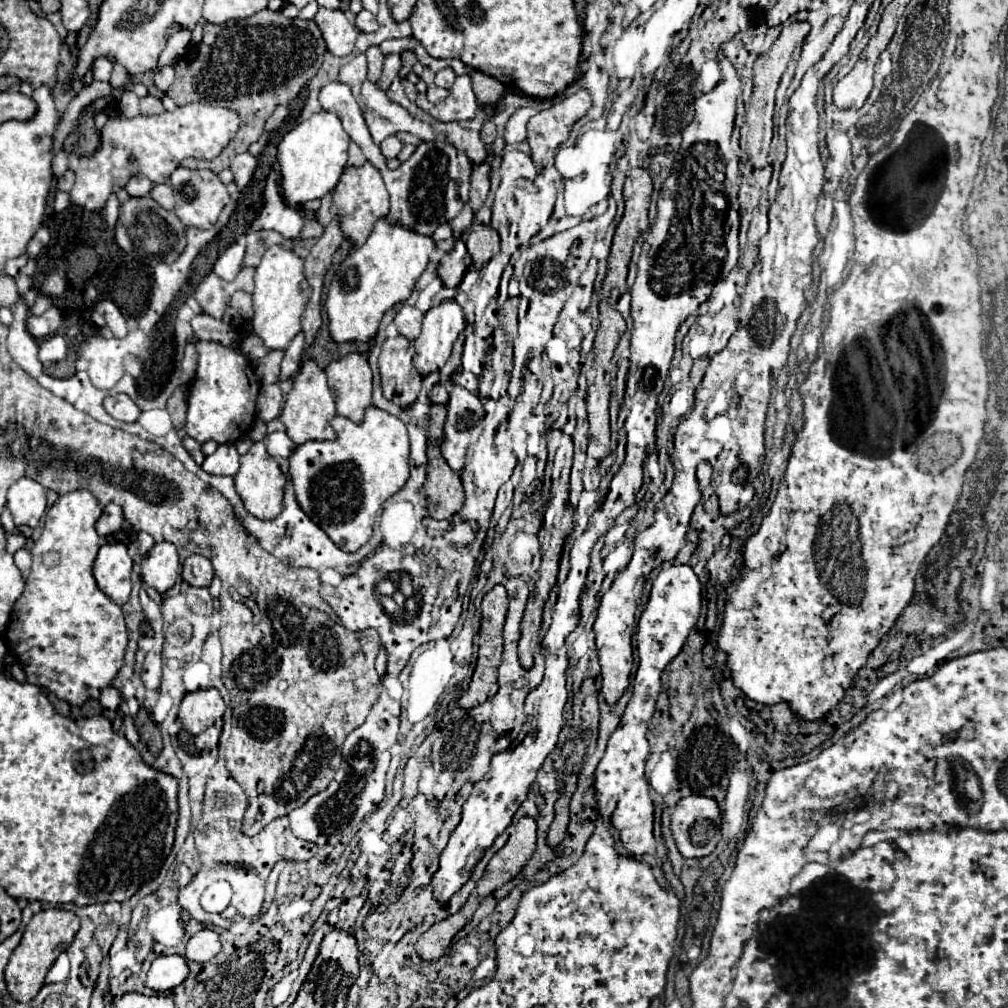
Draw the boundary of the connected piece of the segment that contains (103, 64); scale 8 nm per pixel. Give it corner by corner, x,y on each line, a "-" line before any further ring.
98,58
96,60
96,76
94,76
94,80
108,82
110,74
112,74
112,62
108,58

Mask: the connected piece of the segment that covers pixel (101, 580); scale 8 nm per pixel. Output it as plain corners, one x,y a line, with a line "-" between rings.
122,542
102,544
94,560
94,578
98,588
120,606
126,604
130,596
132,564
128,548

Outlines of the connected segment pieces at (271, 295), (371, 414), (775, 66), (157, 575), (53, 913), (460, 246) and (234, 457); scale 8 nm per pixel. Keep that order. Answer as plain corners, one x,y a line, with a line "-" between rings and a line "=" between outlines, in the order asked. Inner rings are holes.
270,246
262,256
254,274
254,294
252,294
252,334
262,340
268,350
286,350
290,340
300,332
300,318
306,306
300,282
304,280
304,262
292,250
280,246
=
370,406
366,410
364,422
354,424
352,420
344,416
336,416
330,426
336,432
336,440
324,440
324,442
306,442
298,446
290,456
290,480
292,488
298,500
298,506
304,510
304,514
318,524
328,538
344,552
356,552
360,546
364,546
372,538
374,518
382,506
384,500
388,500
392,494
396,494
408,480
408,454
410,454
410,440
406,432
406,424
380,410
=
792,22
786,24
780,32
780,38
770,46
768,52
760,54
754,62
754,72
752,72
752,80
754,80
754,92
750,98
750,108
746,108
746,122
748,122
748,144
746,144
746,154
748,160
754,168
764,168
768,166
768,148
770,148
770,140
772,140
772,112
774,112
774,92
778,88
778,82
786,70
786,64
794,52
794,48
798,44
804,42
804,38
810,32
810,24
808,22
=
158,542
142,560
142,578
160,594
166,594
180,580
180,560
176,546
170,542
=
50,908
50,910
42,910
32,916
32,920
24,928
24,936
22,936
20,944
12,952
10,962
4,970
8,994
16,1002
30,1002
40,992
40,988
44,984
44,976
48,974
48,970
54,964
54,960
58,958
58,954
64,952
72,944
72,938
76,936
78,928
80,928
80,920
76,918
76,914
72,914
68,910
=
456,240
454,248
440,260
438,276
444,282
444,286
456,288
462,282
462,278
470,266
472,266
472,260
468,256
466,244
462,240
=
220,444
212,456
206,456
202,470
214,476
234,476
240,468
238,458
240,454
236,452
234,444

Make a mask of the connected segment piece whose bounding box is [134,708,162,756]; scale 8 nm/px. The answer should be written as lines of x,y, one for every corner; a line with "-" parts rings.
140,708
140,712
138,712
136,718
134,718
134,726
136,726
138,734
140,734
140,740
148,746
148,750
150,750
154,756
158,756
158,752
162,750
162,736
160,736
158,726
152,722
148,710

